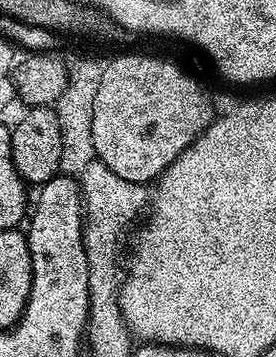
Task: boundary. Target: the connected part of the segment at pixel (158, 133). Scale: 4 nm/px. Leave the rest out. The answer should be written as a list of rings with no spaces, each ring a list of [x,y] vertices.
[[[119,55],[108,62],[93,100],[95,159],[125,181],[150,184],[206,131],[216,115],[206,89],[177,64],[155,55]]]

